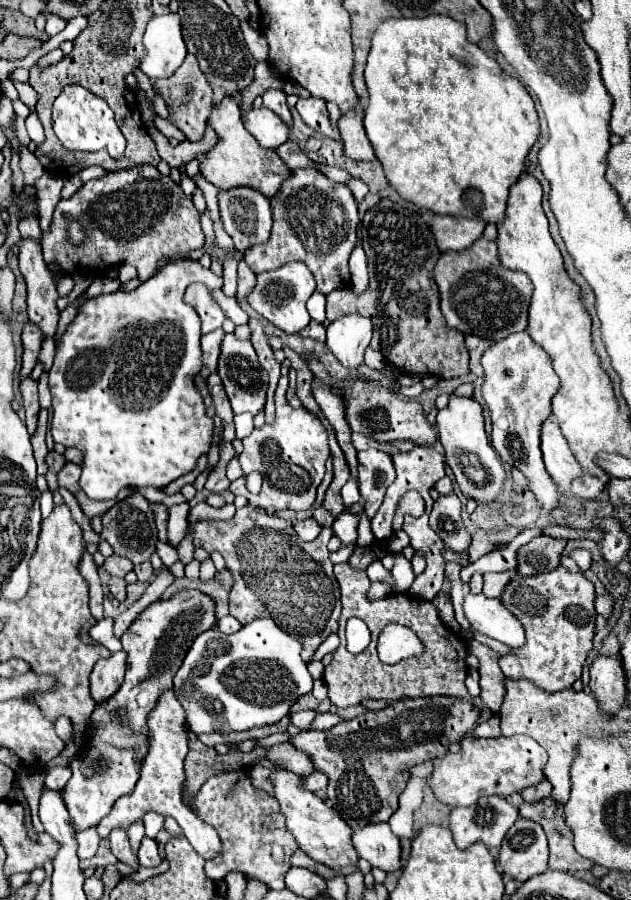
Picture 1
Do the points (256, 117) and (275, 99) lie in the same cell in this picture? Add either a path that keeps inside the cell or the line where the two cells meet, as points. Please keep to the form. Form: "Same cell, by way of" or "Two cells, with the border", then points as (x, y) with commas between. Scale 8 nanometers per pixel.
Two cells, with the border (263, 105), (277, 114), (289, 128)

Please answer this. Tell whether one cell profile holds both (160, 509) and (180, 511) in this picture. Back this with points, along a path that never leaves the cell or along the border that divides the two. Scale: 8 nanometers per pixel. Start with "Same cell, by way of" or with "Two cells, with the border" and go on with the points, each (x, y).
Two cells, with the border (168, 508), (169, 519), (167, 524), (167, 530), (170, 543)

